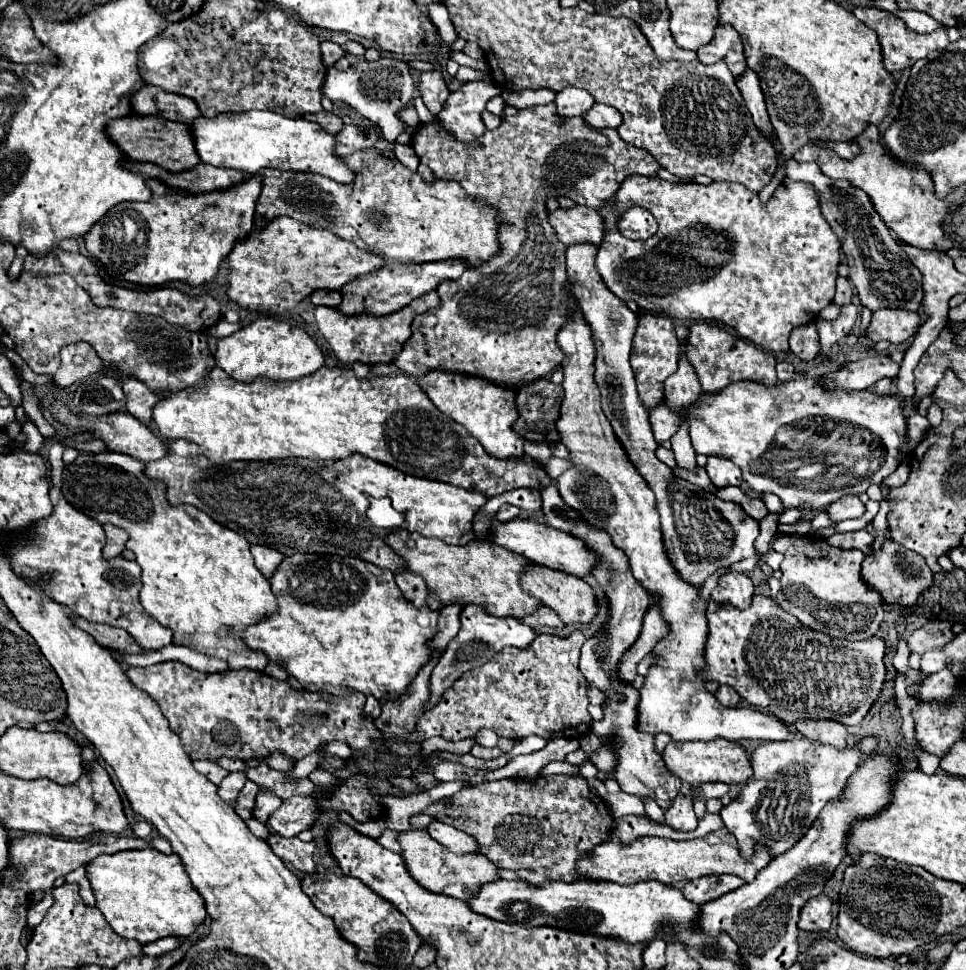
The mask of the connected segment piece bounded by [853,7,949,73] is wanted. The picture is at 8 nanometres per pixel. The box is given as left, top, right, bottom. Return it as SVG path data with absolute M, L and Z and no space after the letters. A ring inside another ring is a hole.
M857 7L853 11L853 15L863 21L869 29L873 29L877 35L879 35L879 43L881 43L881 51L883 51L883 65L889 73L895 73L895 71L905 71L909 69L915 61L927 57L931 51L935 49L945 49L949 45L949 39L947 39L947 29L941 27L933 33L927 33L927 35L921 35L921 33L915 33L913 29L909 29L905 25L903 19L899 19L897 15L885 11L885 9L877 9L877 7Z

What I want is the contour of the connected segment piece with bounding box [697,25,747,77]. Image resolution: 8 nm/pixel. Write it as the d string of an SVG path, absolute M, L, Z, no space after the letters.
M723 25L715 29L713 41L697 51L697 59L705 65L713 65L723 59L729 71L733 73L733 77L741 77L741 73L745 73L747 69L747 63L743 57L743 45L737 31Z

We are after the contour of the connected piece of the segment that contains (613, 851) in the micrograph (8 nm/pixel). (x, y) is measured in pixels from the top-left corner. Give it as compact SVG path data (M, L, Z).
M725 827L719 831L713 831L705 835L703 839L693 839L693 841L673 841L673 839L661 839L661 837L637 837L631 843L621 843L617 835L609 835L607 841L597 845L593 851L585 853L577 865L575 871L581 877L589 879L605 879L605 881L615 881L621 885L631 885L647 879L661 881L665 885L673 885L679 881L693 881L703 875L723 875L731 873L747 883L755 879L755 875L769 865L773 855L765 845L757 845L755 855L751 859L743 859L737 847L737 839L733 833L729 833Z

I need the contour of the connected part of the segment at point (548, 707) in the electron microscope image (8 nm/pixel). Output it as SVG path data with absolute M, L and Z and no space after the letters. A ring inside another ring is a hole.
M575 629L569 637L559 637L551 633L539 633L539 637L533 639L533 643L525 649L517 647L505 647L501 653L495 655L493 661L485 663L483 667L475 669L473 673L465 673L455 681L451 689L447 689L439 701L433 705L433 709L425 711L421 721L417 723L417 733L421 739L429 739L435 735L441 735L449 741L459 741L465 737L473 737L479 729L491 729L499 737L509 739L521 739L529 735L539 735L547 741L557 737L577 739L585 735L593 723L587 707L587 681L581 677L579 671L579 649L585 643L585 635Z

